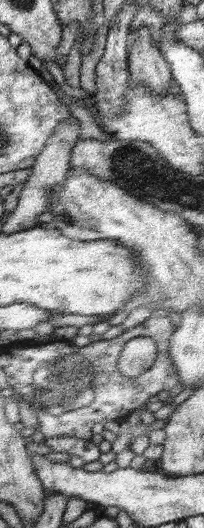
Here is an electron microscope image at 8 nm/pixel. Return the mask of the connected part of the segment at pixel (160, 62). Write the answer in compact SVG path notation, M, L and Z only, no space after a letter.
M148 25L140 26L128 49L127 65L134 83L146 85L158 95L168 93L173 76L159 45L154 42Z

